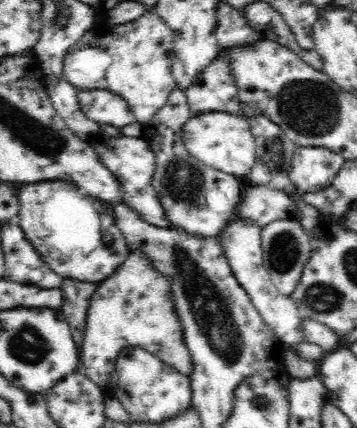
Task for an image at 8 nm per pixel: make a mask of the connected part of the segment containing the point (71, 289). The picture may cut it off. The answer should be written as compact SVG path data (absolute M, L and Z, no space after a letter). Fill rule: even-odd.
M63 278L62 285L59 287L64 294L63 305L59 310L64 314L66 320L68 320L68 324L70 324L72 337L76 348L78 348L79 361L81 361L79 351L81 350L81 343L83 342L83 333L87 322L87 311L88 307L91 306L91 297L96 291L97 286L96 284L79 282L78 280L72 281L72 278Z

